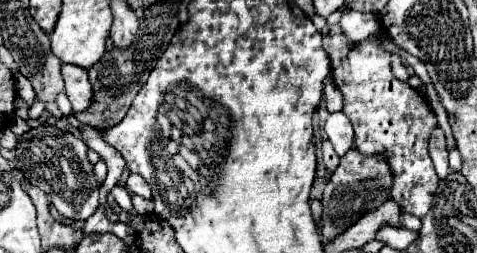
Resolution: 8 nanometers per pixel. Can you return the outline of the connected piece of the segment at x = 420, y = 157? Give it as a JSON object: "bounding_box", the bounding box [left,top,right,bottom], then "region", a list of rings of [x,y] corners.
{"bounding_box":[323,26,437,218],"region":[[[327,26],[323,30],[323,46],[327,48],[331,56],[331,74],[337,84],[337,88],[343,92],[345,104],[343,112],[351,120],[355,128],[355,148],[363,154],[381,154],[385,152],[389,156],[389,164],[393,170],[393,186],[391,186],[391,198],[409,214],[423,218],[429,208],[432,207],[433,194],[437,190],[437,174],[433,170],[433,162],[429,158],[427,146],[429,146],[429,136],[437,128],[437,116],[427,104],[425,96],[411,88],[407,82],[401,82],[393,76],[391,72],[391,54],[385,52],[379,44],[377,38],[367,38],[359,44],[347,42],[345,36],[341,34],[339,26]]]}

